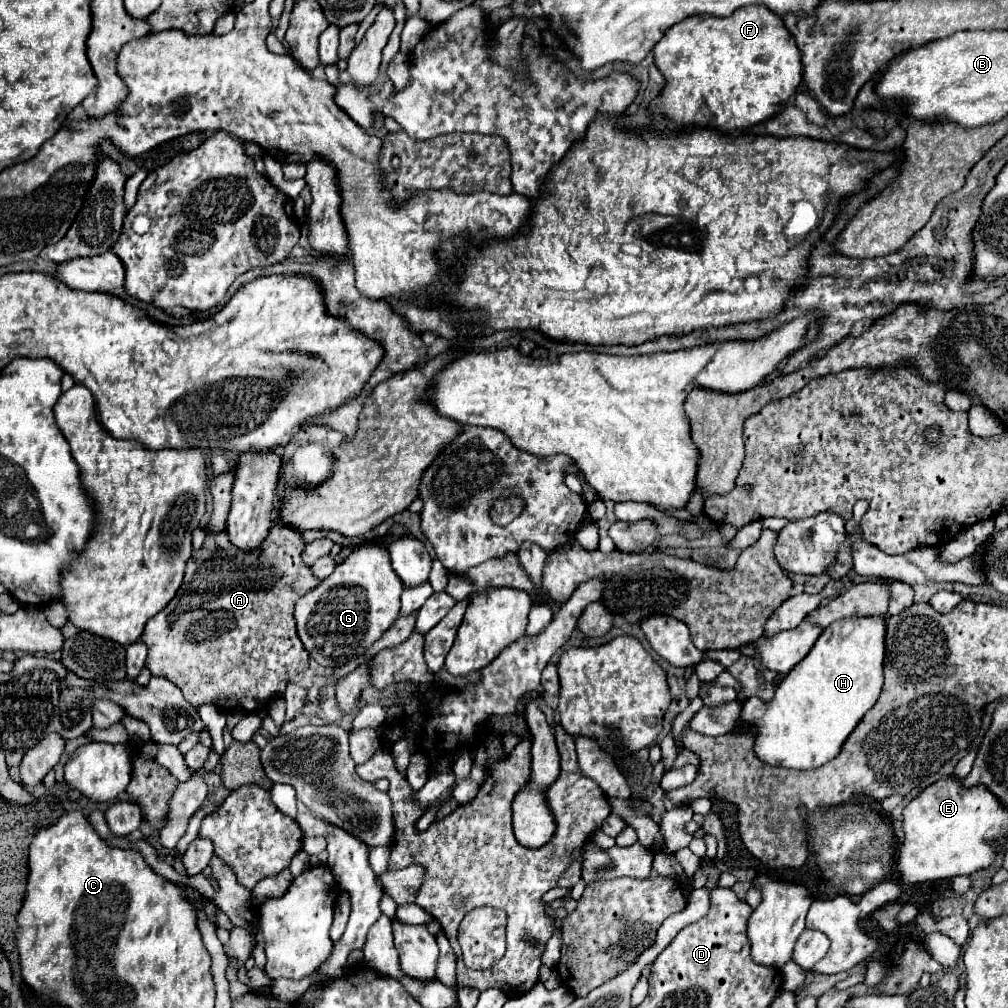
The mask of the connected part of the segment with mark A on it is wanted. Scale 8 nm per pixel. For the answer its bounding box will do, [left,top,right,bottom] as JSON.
[142,526,318,714]

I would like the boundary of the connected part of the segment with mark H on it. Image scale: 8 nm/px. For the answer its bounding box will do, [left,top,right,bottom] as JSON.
[740,618,886,770]

